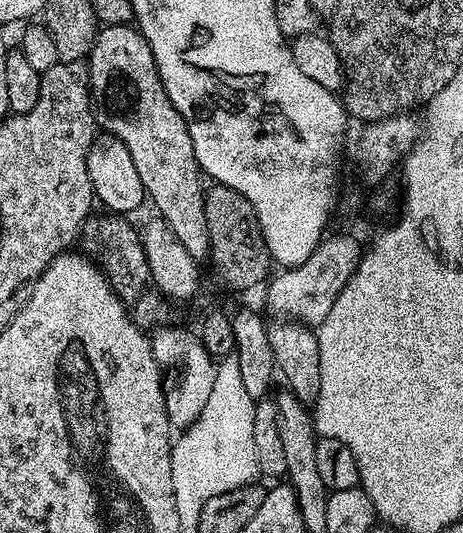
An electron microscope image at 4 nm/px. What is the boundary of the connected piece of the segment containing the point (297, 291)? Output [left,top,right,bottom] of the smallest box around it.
[267,236,362,326]

